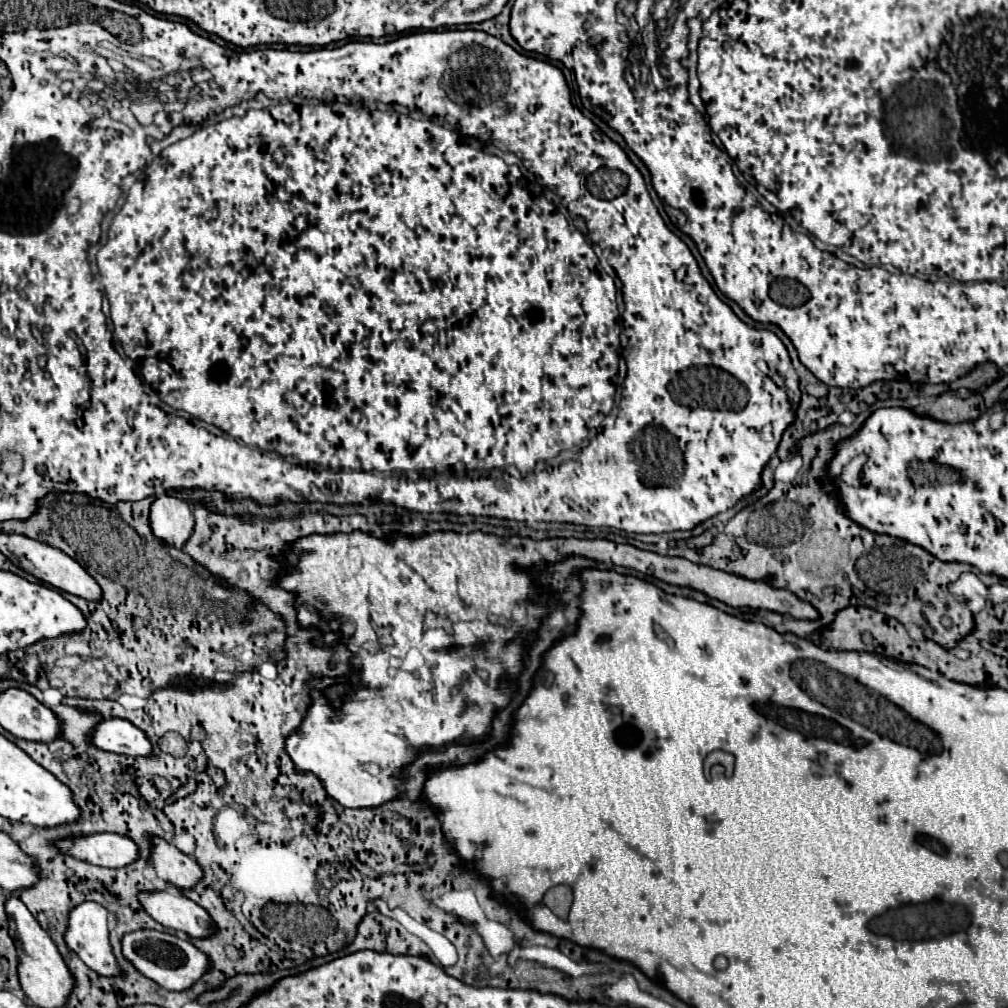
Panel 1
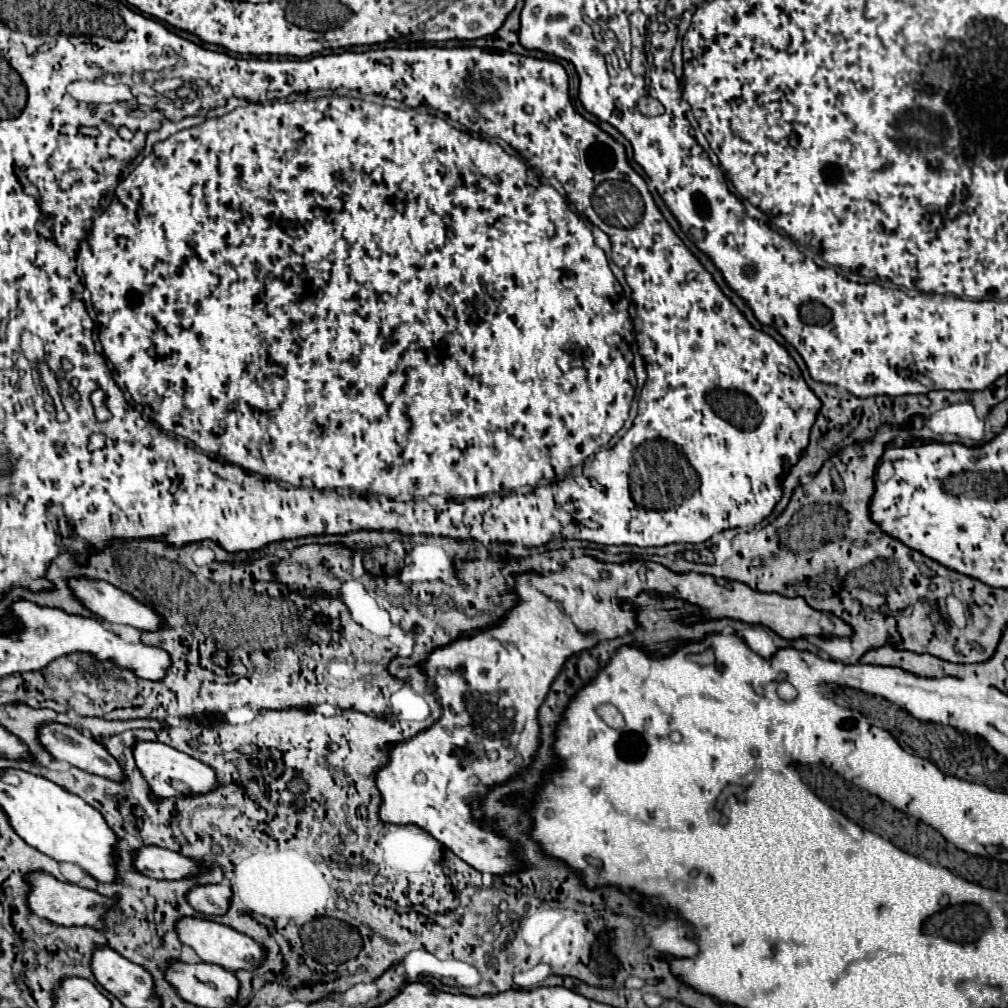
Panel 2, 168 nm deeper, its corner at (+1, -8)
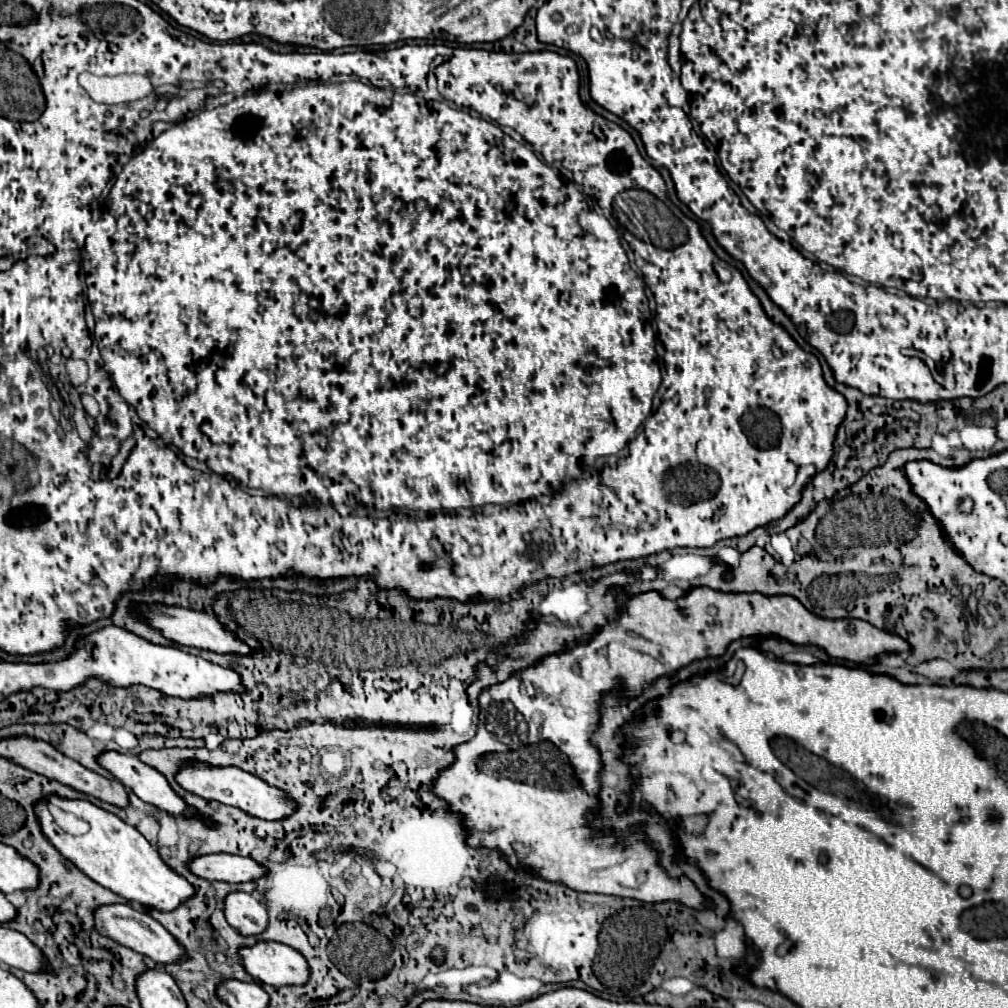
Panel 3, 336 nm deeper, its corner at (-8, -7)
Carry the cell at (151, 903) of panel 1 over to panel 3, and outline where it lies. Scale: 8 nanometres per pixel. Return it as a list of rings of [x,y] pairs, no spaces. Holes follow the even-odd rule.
[[[255,942],[253,946],[241,946],[239,948],[239,960],[247,974],[251,974],[257,982],[271,984],[271,986],[287,986],[287,984],[303,984],[309,978],[309,966],[307,960],[289,946],[283,946],[279,942]]]

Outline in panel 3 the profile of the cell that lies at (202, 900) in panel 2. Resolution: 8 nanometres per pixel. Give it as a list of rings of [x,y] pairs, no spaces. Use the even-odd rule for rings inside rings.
[[[231,892],[223,900],[227,922],[245,936],[259,934],[267,926],[267,910],[263,904],[245,892]]]

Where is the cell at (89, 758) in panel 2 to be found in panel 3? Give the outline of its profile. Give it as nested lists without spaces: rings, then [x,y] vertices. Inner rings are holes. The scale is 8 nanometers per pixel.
[[[115,750],[101,752],[101,754],[97,756],[97,764],[103,766],[107,772],[111,772],[113,778],[117,778],[123,786],[127,786],[127,788],[129,788],[133,794],[137,794],[143,802],[153,804],[153,806],[157,806],[157,808],[161,808],[161,810],[165,810],[165,812],[169,812],[169,814],[175,814],[175,816],[181,816],[181,814],[183,814],[183,816],[195,816],[195,810],[191,810],[191,806],[187,806],[187,804],[171,790],[171,786],[167,784],[167,780],[165,780],[155,768],[151,768],[151,766],[139,762],[139,758],[135,758],[131,752],[125,752],[125,754],[115,752]]]

